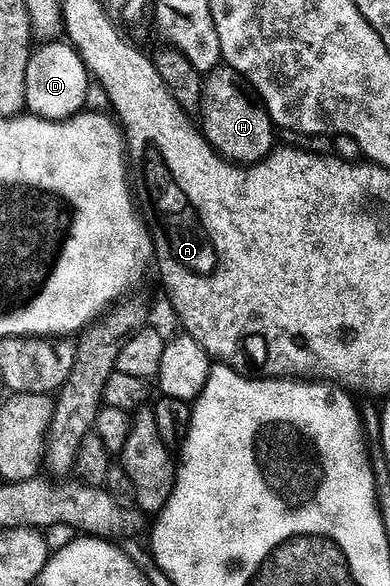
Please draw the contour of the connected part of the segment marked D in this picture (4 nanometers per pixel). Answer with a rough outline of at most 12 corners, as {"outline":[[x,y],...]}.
{"outline":[[68,43],[30,55],[25,107],[72,120],[89,96],[89,69]]}

